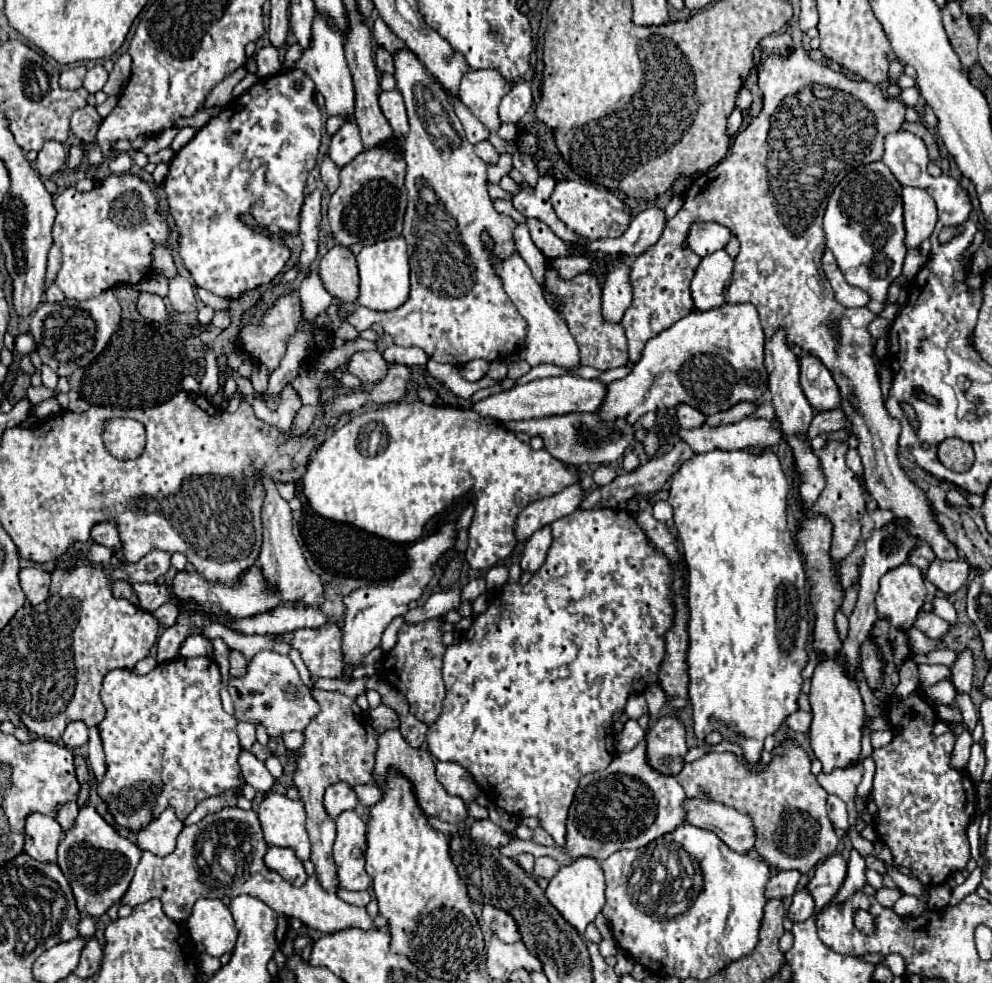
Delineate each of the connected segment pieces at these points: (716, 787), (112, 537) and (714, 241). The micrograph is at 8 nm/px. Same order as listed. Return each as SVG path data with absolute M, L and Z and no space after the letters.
M783 739L771 751L771 763L765 769L755 771L753 767L745 767L745 763L735 757L735 753L707 753L705 757L683 765L683 769L677 775L677 781L685 789L687 797L713 799L721 805L733 807L739 813L745 813L747 817L751 817L753 829L755 829L753 849L761 855L761 859L771 869L779 869L779 871L797 869L799 873L809 873L817 863L825 861L839 843L835 827L827 815L827 805L825 805L827 791L817 783L815 775L811 773L809 755L795 739Z
M103 521L103 523L97 523L93 525L91 529L91 537L101 543L101 545L107 545L113 549L113 553L123 561L123 551L121 551L121 545L119 545L119 529L117 529L117 523L115 521Z
M693 223L689 237L687 237L687 247L693 249L697 255L705 257L713 251L725 249L725 245L731 239L731 229L719 223Z

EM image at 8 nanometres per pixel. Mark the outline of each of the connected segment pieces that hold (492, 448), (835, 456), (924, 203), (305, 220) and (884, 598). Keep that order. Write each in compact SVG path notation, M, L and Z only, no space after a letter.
M391 403L381 409L361 413L337 429L311 457L303 475L303 493L309 505L323 517L351 523L373 535L395 543L415 543L423 537L425 523L449 507L457 497L473 491L475 515L469 535L471 569L487 571L505 559L517 545L517 515L533 501L559 493L579 481L579 467L565 465L549 451L533 451L529 443L517 439L497 419L485 419L473 409L437 407L427 403Z
M827 441L827 445L819 451L815 451L821 459L821 467L827 479L827 485L823 493L819 495L817 503L811 507L811 513L821 513L831 519L833 523L833 543L831 543L831 555L835 561L843 561L857 541L861 541L861 519L865 515L865 495L863 489L857 481L857 475L847 467L845 463L845 453L847 453L847 443L841 441Z
M903 187L903 207L905 207L905 229L907 247L921 245L937 223L937 207L927 191L917 187Z
M315 189L309 193L301 205L299 213L299 237L303 243L301 251L301 275L309 271L315 255L317 255L317 243L319 243L319 219L321 219L321 191Z
M903 563L881 577L881 587L875 595L877 613L893 627L907 631L923 607L925 595L921 571L911 563Z

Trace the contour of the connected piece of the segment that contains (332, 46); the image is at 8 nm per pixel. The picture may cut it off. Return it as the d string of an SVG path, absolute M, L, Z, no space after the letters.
M317 15L313 21L313 45L303 51L303 57L293 67L301 67L315 81L317 91L325 97L325 107L329 115L341 115L345 121L355 123L355 91L351 71L345 61L343 37L339 31L333 31L329 27L329 21L323 15Z

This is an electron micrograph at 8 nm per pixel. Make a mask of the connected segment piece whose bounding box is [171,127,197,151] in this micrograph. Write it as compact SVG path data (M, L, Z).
M185 127L185 129L181 129L179 133L177 133L177 137L173 139L173 143L171 143L171 149L173 151L179 151L181 147L185 147L191 139L193 139L193 135L197 133L197 129L193 129L193 127Z

